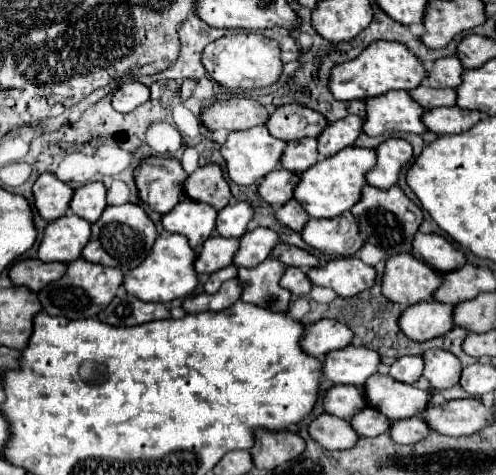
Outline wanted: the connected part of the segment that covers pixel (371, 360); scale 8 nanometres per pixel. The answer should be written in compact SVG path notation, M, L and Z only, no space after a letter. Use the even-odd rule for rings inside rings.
M345 347L327 353L321 359L321 373L325 379L343 385L363 387L363 383L377 371L379 355L367 347Z

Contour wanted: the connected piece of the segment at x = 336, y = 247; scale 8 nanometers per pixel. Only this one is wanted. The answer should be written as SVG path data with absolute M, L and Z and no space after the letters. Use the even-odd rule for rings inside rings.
M343 213L333 219L309 219L301 237L307 245L331 257L353 255L363 245L351 213Z

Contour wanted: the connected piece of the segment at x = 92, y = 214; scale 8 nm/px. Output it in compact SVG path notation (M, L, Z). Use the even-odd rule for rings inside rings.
M101 181L87 183L79 189L75 189L73 199L69 203L69 209L75 215L85 217L85 221L89 221L89 223L95 223L101 217L105 207L107 207L107 203L105 203L105 185Z

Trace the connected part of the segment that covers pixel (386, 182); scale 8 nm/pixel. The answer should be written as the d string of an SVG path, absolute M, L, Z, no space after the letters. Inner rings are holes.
M387 139L375 147L377 163L365 173L365 181L377 189L395 185L401 167L413 157L413 149L403 139Z

